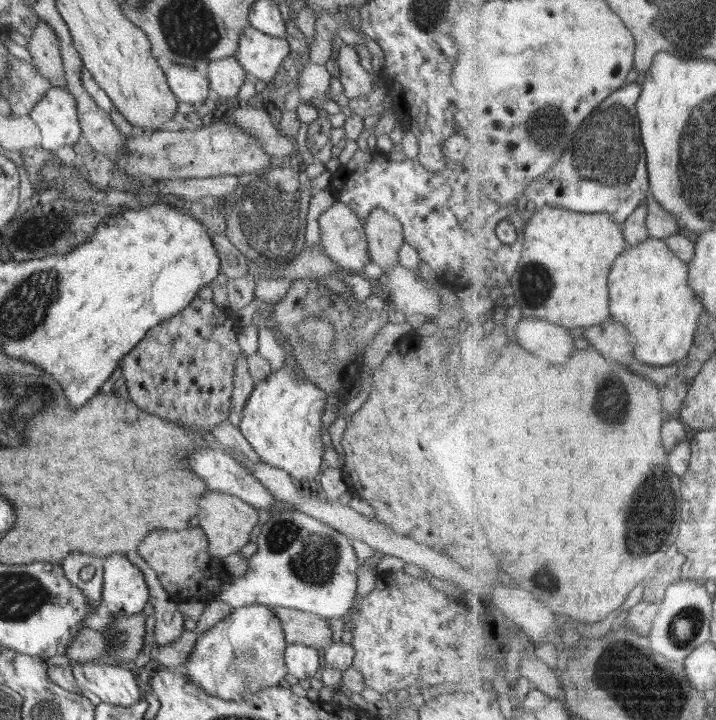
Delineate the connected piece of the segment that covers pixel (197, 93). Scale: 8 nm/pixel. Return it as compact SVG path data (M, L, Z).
M170 65L164 70L164 74L170 91L178 96L180 102L202 104L208 98L210 81L194 67Z

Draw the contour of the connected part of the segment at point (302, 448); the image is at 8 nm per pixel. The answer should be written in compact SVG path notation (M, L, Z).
M283 364L281 369L271 373L268 378L255 383L254 390L250 393L246 405L242 407L238 429L256 454L260 456L262 463L286 470L298 484L303 485L316 482L317 476L320 474L324 454L323 442L326 440L322 414L325 410L328 394L319 389L306 376L300 376L298 371Z

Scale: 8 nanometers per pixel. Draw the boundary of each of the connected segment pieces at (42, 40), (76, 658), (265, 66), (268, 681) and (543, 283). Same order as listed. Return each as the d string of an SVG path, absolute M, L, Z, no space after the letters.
M41 21L33 31L27 47L32 57L33 68L50 81L51 87L65 87L66 80L57 35Z
M89 629L78 631L77 636L67 645L65 656L73 663L97 662L109 652L109 643L103 632Z
M248 26L239 37L233 58L247 77L254 77L268 85L290 51L284 38L273 38Z
M264 604L236 608L197 638L184 668L178 669L206 694L222 700L232 702L242 694L264 692L268 686L284 683L287 674L284 654L288 643L283 634L275 608Z
M547 205L534 215L528 228L525 229L524 243L526 246L522 268L518 270L518 274L522 274L524 280L522 282L520 278L512 280L510 300L518 296L518 302L522 304L526 316L538 316L568 328L588 328L613 319L612 308L610 308L612 269L615 262L632 245L624 232L624 223L616 222L614 214L580 212L580 210Z

